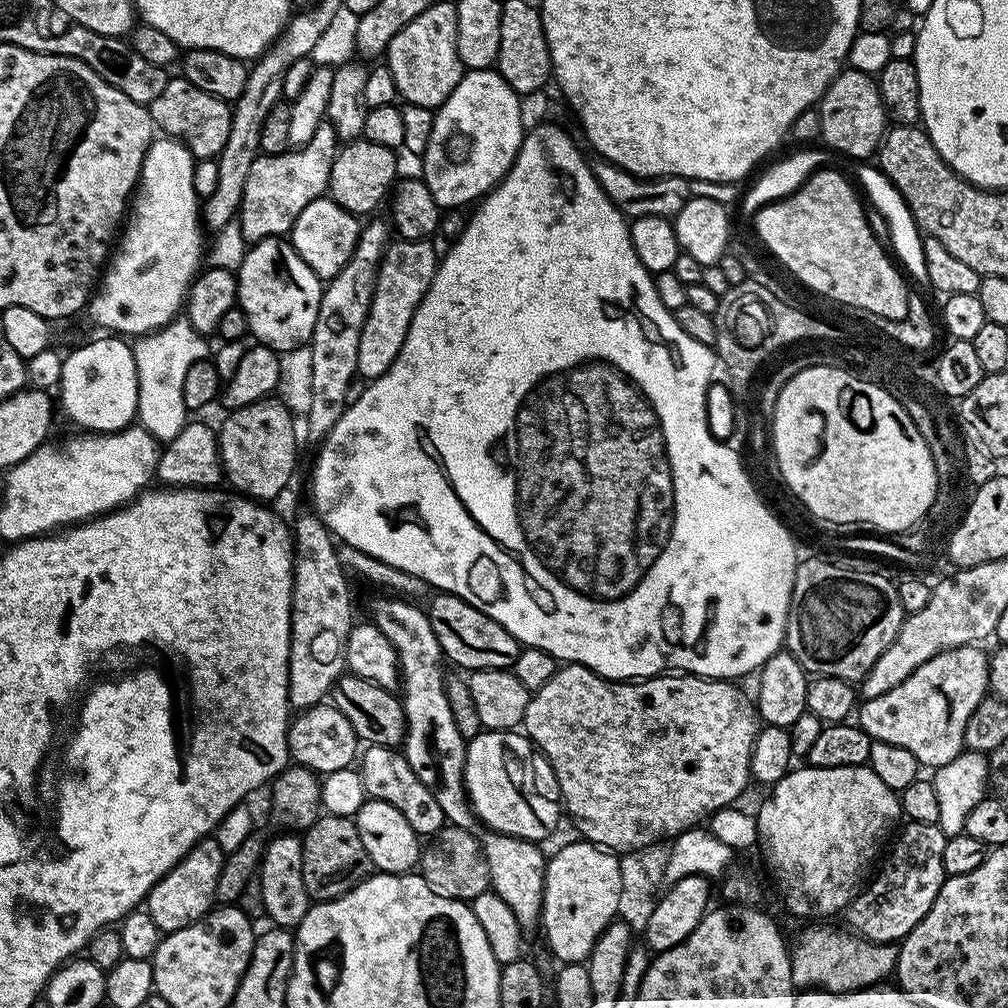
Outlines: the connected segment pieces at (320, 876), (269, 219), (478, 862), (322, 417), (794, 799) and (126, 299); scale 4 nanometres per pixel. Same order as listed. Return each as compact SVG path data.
M317 815L308 828L303 829L302 839L302 882L313 901L333 900L346 894L354 886L367 880L373 871L370 854L362 846L355 819L350 816Z
M325 122L314 130L314 138L310 138L303 148L292 148L277 156L257 156L254 166L250 166L250 174L246 174L238 213L242 234L249 245L271 236L283 237L291 233L298 214L302 214L305 206L327 193L337 151L334 126Z
M445 826L427 841L420 853L418 865L419 875L434 890L434 894L442 894L442 898L471 902L478 894L489 891L492 875L480 848L479 839L467 828Z
M371 220L361 227L354 254L350 254L350 260L342 266L342 270L338 270L334 279L327 281L320 298L318 318L308 344L311 353L311 405L307 417L312 442L323 442L330 430L334 430L338 418L342 418L349 406L348 391L352 388L352 379L358 376L358 338L362 338L362 326L376 289L376 270L390 243L389 225Z
M811 766L797 767L795 770L789 770L778 783L771 785L768 797L764 800L760 812L755 813L757 822L758 848L764 851L764 860L768 863L768 868L772 871L772 876L776 879L776 888L784 895L784 904L792 912L805 912L808 916L816 916L819 912L836 912L847 909L849 902L854 899L864 887L869 879L870 871L868 867L872 864L872 859L876 856L876 851L880 848L880 839L887 834L892 828L892 823L896 819L901 819L900 798L897 793L886 786L886 782L882 782L882 778L878 778L878 774L874 774L872 769L867 766L855 768L854 766L846 766L845 768L814 768Z
M156 138L148 147L140 171L140 183L130 200L130 215L111 253L110 263L86 309L86 316L98 327L104 328L100 330L105 333L139 338L165 327L185 307L188 288L201 271L202 257L206 251L205 233L202 231L202 204L194 190L196 163L192 151L179 140Z

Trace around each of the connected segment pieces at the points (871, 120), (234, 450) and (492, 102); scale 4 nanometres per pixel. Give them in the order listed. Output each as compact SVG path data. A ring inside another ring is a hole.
M841 71L818 101L823 143L848 156L868 156L877 151L890 121L884 112L875 79L861 72Z
M265 398L245 408L234 408L218 427L222 476L237 493L257 502L272 502L292 480L298 447L294 440L293 414L279 399Z
M492 68L468 70L460 77L458 86L454 86L450 98L446 98L446 102L435 109L433 130L422 155L422 179L438 207L448 210L458 207L459 204L471 205L479 201L512 169L512 163L516 161L526 131L526 123L524 124L523 118L520 117L520 104L521 97L517 96L515 90L500 77L500 73Z

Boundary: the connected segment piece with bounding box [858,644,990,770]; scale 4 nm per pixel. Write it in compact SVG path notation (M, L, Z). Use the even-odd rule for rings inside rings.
M967 644L961 648L951 648L934 658L930 662L922 662L902 686L894 686L886 694L873 700L864 700L858 708L858 723L860 729L875 742L890 742L894 746L902 746L902 750L910 750L914 758L925 769L935 770L946 766L955 756L965 751L964 735L966 722L970 722L970 714L989 695L988 661L989 653L983 652L983 647Z

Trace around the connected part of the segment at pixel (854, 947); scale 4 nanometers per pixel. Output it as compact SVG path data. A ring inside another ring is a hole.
M812 928L791 949L792 983L797 989L820 989L829 992L868 990L893 975L896 967L896 944L876 944L851 931Z

